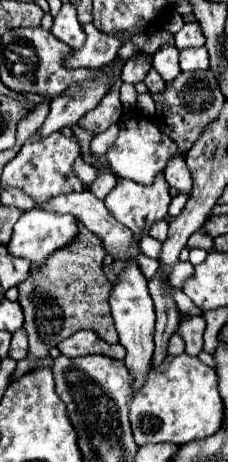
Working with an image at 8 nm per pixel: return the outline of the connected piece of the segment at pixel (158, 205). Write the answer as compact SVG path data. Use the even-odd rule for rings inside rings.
M158 173L152 185L138 185L134 181L118 179L116 187L110 191L110 195L104 199L104 203L106 203L106 209L116 217L116 221L130 227L132 233L140 239L142 235L148 233L148 229L152 227L154 221L164 219L168 215L168 205L170 205L168 189L170 189L170 185L166 183L164 173Z

